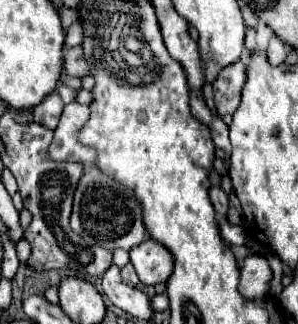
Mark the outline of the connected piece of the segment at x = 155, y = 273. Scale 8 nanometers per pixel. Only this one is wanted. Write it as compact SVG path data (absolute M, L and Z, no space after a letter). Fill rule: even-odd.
M145 239L141 245L131 249L129 255L143 285L165 283L173 271L171 253L151 239Z

